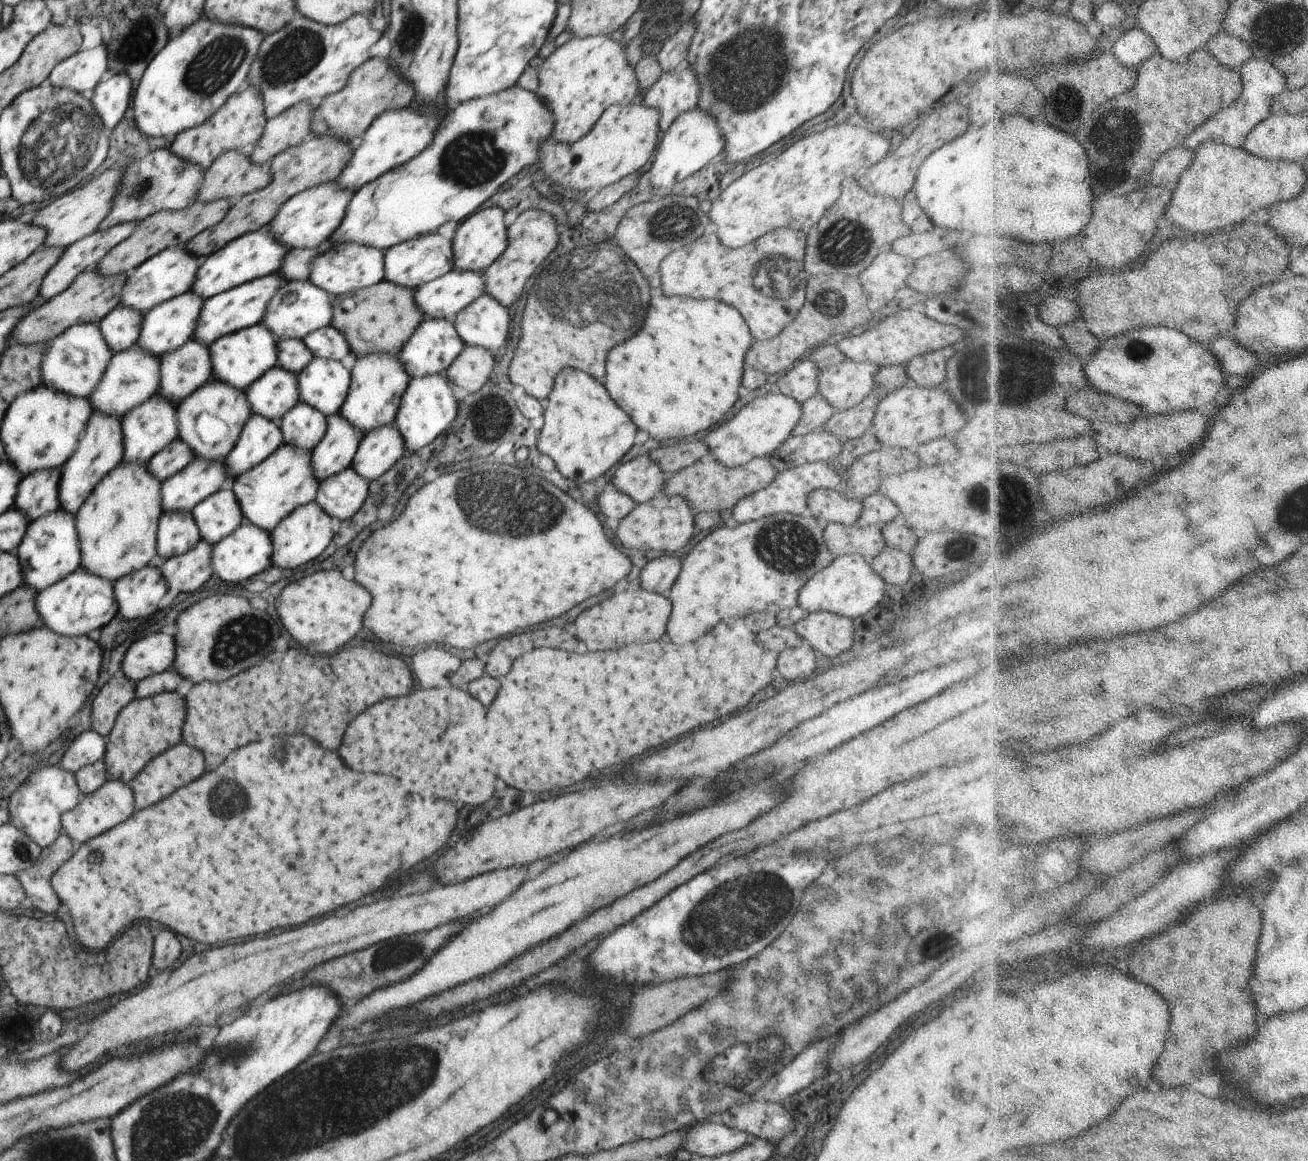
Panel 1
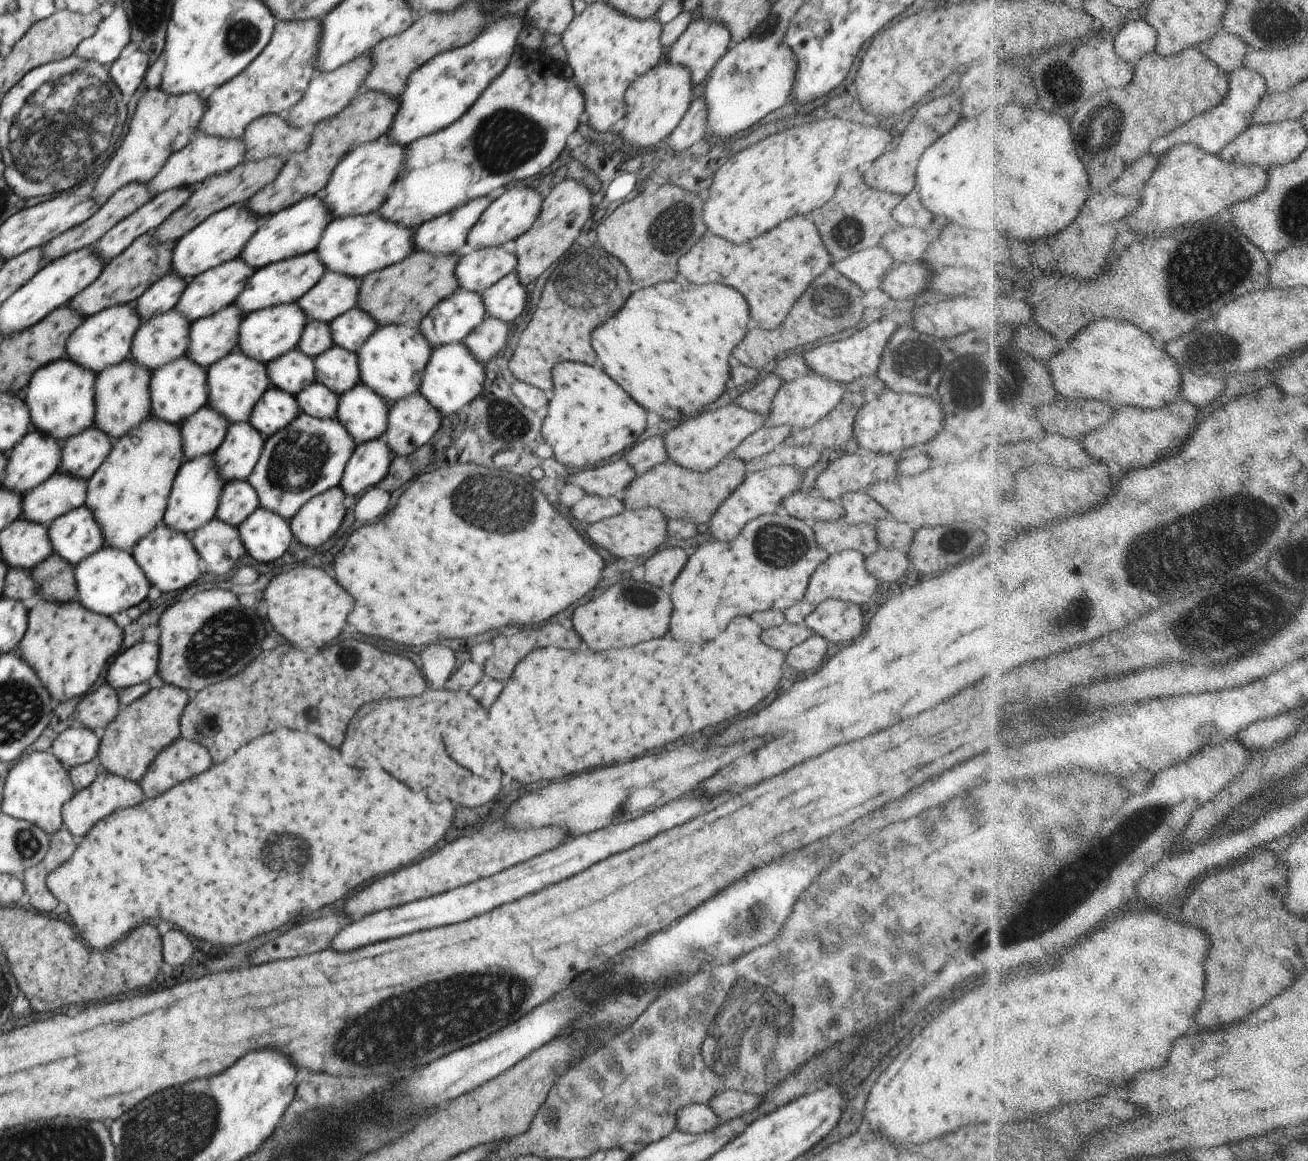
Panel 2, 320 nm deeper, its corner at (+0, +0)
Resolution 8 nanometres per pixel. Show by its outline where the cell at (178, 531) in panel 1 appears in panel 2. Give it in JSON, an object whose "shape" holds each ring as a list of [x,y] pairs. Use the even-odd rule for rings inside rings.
{"shape":[[[204,454],[192,460],[184,460],[173,482],[163,521],[178,532],[192,534],[216,517],[222,488],[225,484],[224,480],[218,476],[213,454]]]}

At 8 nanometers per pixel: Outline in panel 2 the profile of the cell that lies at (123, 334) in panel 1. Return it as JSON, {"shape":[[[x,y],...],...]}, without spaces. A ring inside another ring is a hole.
{"shape":[[[171,272],[152,284],[142,296],[132,300],[130,306],[134,306],[134,310],[138,312],[140,324],[174,309],[180,300],[180,296],[182,296],[182,292],[186,290],[187,284],[188,281]]]}

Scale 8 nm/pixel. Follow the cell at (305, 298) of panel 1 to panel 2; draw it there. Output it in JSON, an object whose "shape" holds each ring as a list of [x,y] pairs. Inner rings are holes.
{"shape":[[[326,271],[325,274],[300,298],[298,308],[304,312],[306,322],[330,321],[357,307],[359,284],[361,280]]]}

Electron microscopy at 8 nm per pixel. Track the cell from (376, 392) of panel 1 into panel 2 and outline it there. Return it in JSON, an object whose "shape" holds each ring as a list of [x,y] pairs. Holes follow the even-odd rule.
{"shape":[[[400,324],[379,328],[356,352],[360,370],[359,382],[376,392],[380,398],[384,398],[391,407],[398,400],[419,391],[422,374],[433,350],[434,347],[428,344],[428,340],[424,340],[419,327]]]}

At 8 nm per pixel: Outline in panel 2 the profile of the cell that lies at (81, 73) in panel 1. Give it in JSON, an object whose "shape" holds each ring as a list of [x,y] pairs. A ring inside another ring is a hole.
{"shape":[[[116,6],[108,18],[103,18],[92,36],[82,40],[74,54],[84,60],[96,60],[110,68],[124,48],[130,47],[130,24],[126,12]]]}

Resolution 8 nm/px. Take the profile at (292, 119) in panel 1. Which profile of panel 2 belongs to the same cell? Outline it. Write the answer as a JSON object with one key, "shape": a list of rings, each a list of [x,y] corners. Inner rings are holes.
{"shape":[[[370,55],[364,58],[358,58],[354,62],[350,62],[336,70],[330,72],[316,73],[310,84],[304,92],[304,96],[292,106],[292,109],[285,114],[285,119],[292,128],[311,129],[318,122],[328,120],[332,116],[336,116],[341,112],[350,102],[355,98],[358,93],[363,89],[362,84],[366,80],[366,76],[372,70],[372,58]]]}

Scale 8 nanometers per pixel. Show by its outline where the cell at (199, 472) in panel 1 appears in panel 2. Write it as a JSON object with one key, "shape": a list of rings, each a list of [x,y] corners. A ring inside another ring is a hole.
{"shape":[[[249,421],[231,424],[224,441],[213,453],[218,476],[225,483],[236,482],[236,480],[247,480],[248,476],[253,472],[254,466],[258,463],[258,458],[260,458],[260,454],[262,453],[265,440],[266,438],[256,428],[252,427]]]}

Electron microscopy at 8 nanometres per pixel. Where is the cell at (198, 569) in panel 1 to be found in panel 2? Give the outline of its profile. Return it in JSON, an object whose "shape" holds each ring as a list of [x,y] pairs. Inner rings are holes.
{"shape":[[[218,517],[201,526],[191,534],[192,544],[206,562],[207,572],[224,574],[239,564],[245,549],[239,528]]]}

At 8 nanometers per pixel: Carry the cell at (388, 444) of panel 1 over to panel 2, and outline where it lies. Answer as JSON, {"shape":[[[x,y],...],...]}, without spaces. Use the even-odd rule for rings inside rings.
{"shape":[[[420,392],[406,396],[398,400],[388,410],[388,425],[383,439],[388,444],[393,456],[406,456],[414,453],[417,449],[424,447],[432,439],[434,432],[440,429],[441,414],[422,398]]]}

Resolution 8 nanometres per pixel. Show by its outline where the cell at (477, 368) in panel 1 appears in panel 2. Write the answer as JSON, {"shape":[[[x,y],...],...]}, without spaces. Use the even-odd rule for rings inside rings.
{"shape":[[[486,317],[464,340],[464,344],[480,364],[487,364],[498,350],[504,348],[504,344],[510,344],[507,339],[509,328],[510,324],[502,320]]]}

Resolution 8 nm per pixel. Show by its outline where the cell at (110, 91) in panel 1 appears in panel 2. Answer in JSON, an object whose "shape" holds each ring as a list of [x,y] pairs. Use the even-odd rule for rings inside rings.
{"shape":[[[134,49],[134,53],[126,58],[119,57],[114,64],[110,66],[110,78],[114,80],[114,86],[120,90],[121,94],[127,99],[130,98],[142,81],[145,80],[145,74],[148,71],[148,54],[142,50]]]}

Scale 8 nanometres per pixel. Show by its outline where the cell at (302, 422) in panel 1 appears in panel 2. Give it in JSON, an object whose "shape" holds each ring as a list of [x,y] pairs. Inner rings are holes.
{"shape":[[[312,382],[296,396],[300,414],[320,420],[336,420],[339,396],[320,382]]]}

